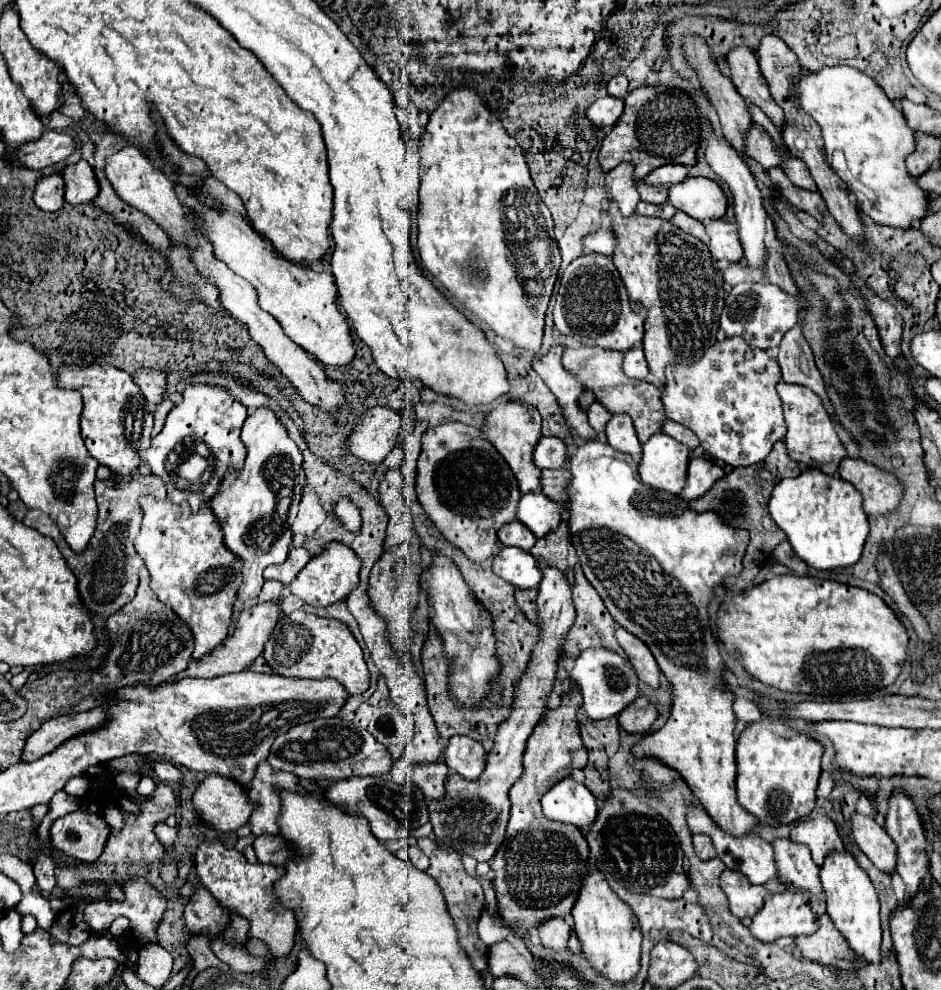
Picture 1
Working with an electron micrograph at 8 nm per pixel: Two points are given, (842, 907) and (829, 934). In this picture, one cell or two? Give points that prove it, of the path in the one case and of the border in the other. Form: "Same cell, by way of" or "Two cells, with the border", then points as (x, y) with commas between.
Two cells, with the border (827, 913), (833, 920), (835, 927), (844, 935), (846, 944), (849, 944), (850, 948), (854, 949), (855, 955), (858, 955), (859, 959), (861, 959)

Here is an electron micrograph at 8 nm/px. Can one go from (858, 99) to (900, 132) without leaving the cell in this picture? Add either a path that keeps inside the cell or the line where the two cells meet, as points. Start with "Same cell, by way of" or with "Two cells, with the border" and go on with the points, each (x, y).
Same cell, by way of (899, 132)

